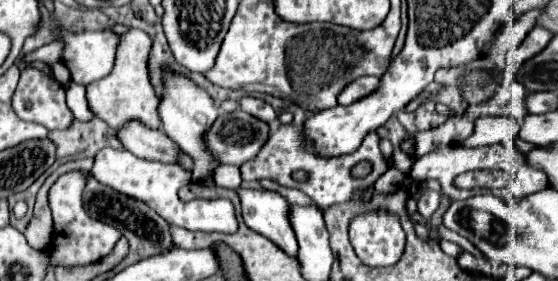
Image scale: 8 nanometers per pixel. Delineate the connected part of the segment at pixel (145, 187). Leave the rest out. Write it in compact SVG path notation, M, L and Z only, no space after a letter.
M102 148L96 154L94 166L92 166L92 176L106 186L112 186L114 190L134 196L150 204L166 222L182 226L186 230L202 230L202 232L224 232L232 234L238 230L238 220L236 212L230 200L218 198L214 200L195 199L189 202L178 200L178 190L188 184L188 172L180 166L174 164L164 164L164 162L154 162L154 160L144 160L134 156L132 152L120 152L114 148Z

